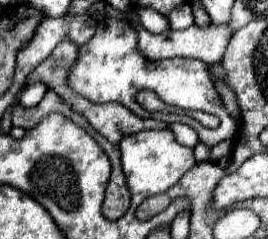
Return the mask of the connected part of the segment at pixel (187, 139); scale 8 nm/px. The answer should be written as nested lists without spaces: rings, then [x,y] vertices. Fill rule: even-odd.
[[[169,124],[169,130],[175,132],[175,140],[179,144],[189,146],[189,148],[193,148],[197,144],[197,134],[189,126],[185,126],[185,124]]]

